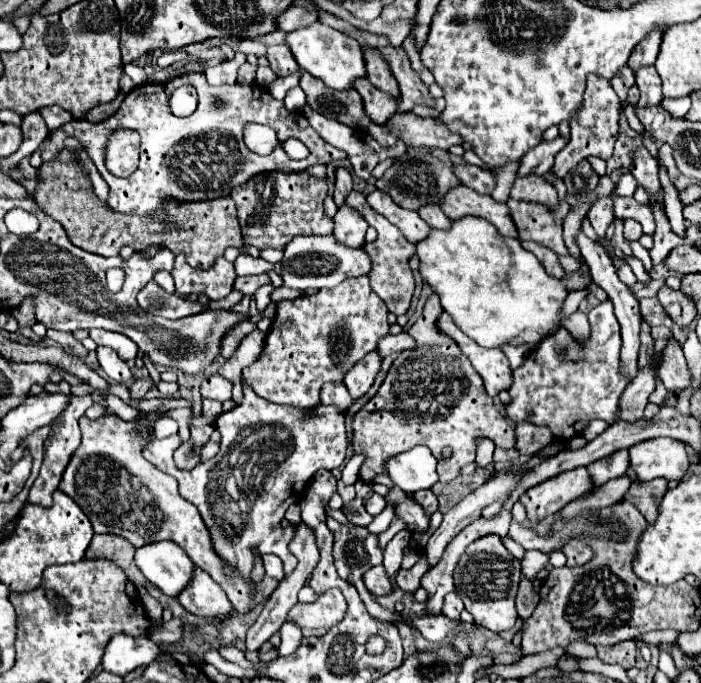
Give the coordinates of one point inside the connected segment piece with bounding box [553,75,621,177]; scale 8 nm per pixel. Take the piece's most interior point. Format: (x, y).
(593, 132)

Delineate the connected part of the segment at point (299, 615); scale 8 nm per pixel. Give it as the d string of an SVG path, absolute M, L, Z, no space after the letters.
M331 589L325 595L321 595L315 603L297 603L289 615L287 621L295 623L297 627L333 627L339 623L345 615L347 603L339 589Z

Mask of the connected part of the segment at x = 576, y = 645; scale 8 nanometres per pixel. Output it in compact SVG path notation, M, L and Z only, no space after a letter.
M573 641L567 647L567 653L573 657L597 657L597 649L589 643L583 643L583 641Z

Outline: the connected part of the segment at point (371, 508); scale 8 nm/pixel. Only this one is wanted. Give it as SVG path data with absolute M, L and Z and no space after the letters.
M371 493L371 497L365 501L365 509L369 515L379 515L383 511L383 507L385 507L385 499L377 493Z

